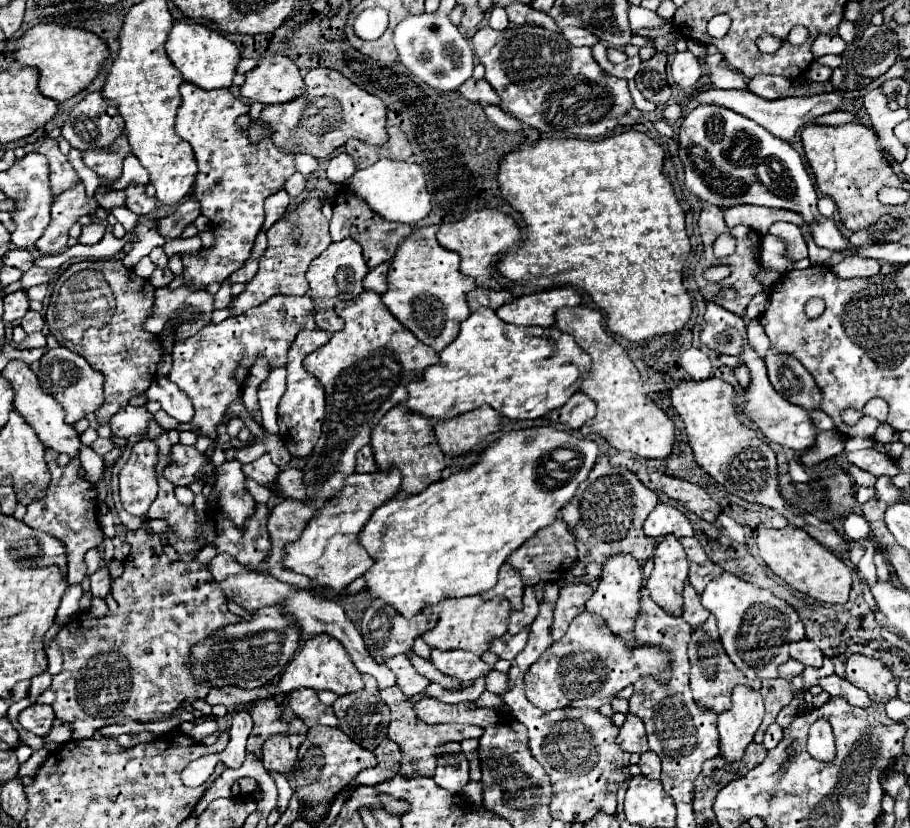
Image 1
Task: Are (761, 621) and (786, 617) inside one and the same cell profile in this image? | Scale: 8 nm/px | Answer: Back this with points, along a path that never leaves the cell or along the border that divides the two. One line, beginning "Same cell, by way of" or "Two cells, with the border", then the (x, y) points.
Same cell, by way of (772, 613)

